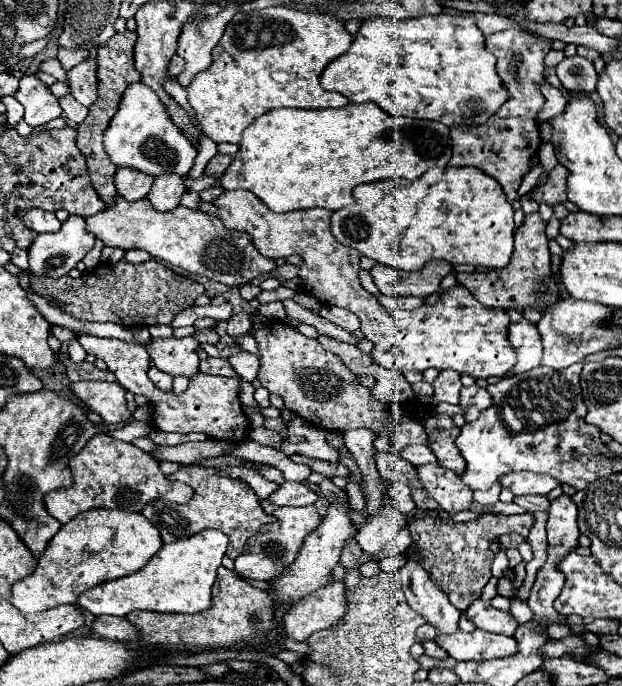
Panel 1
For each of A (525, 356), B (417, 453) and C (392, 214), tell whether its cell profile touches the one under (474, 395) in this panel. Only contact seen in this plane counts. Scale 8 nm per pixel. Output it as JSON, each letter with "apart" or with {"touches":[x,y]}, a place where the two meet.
{"A":"apart","B":"apart","C":"apart"}

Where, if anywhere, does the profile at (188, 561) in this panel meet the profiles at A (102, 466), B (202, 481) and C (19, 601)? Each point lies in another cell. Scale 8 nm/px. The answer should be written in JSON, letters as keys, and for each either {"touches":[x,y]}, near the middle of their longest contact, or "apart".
{"A":"apart","B":{"touches":[202,531]},"C":{"touches":[121,576]}}

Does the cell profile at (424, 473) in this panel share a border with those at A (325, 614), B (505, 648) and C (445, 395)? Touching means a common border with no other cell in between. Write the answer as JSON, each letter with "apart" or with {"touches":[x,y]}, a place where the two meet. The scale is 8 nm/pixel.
{"A":"apart","B":"apart","C":"apart"}

